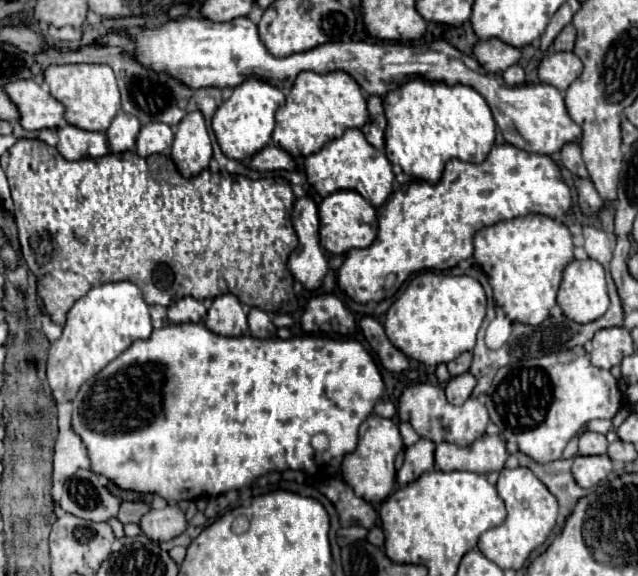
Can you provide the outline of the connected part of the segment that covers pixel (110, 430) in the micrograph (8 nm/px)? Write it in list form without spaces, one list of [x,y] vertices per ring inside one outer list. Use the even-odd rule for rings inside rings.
[[[167,323],[161,329],[155,329],[149,339],[135,341],[127,351],[123,351],[117,359],[113,359],[101,373],[83,383],[79,393],[73,399],[73,431],[81,437],[87,447],[91,471],[97,475],[105,475],[117,487],[137,493],[161,495],[167,503],[179,503],[183,499],[197,499],[201,495],[217,497],[221,493],[243,489],[251,485],[265,473],[271,471],[307,471],[315,473],[317,467],[333,467],[339,469],[341,461],[347,453],[353,453],[357,447],[357,431],[359,425],[373,411],[375,401],[383,395],[385,385],[379,375],[379,369],[373,357],[365,351],[365,347],[351,339],[333,339],[333,337],[293,337],[293,339],[255,339],[251,335],[241,337],[223,337],[209,331],[201,323]],[[317,433],[325,433],[329,437],[329,449],[325,453],[315,453],[311,447],[311,437]]]

